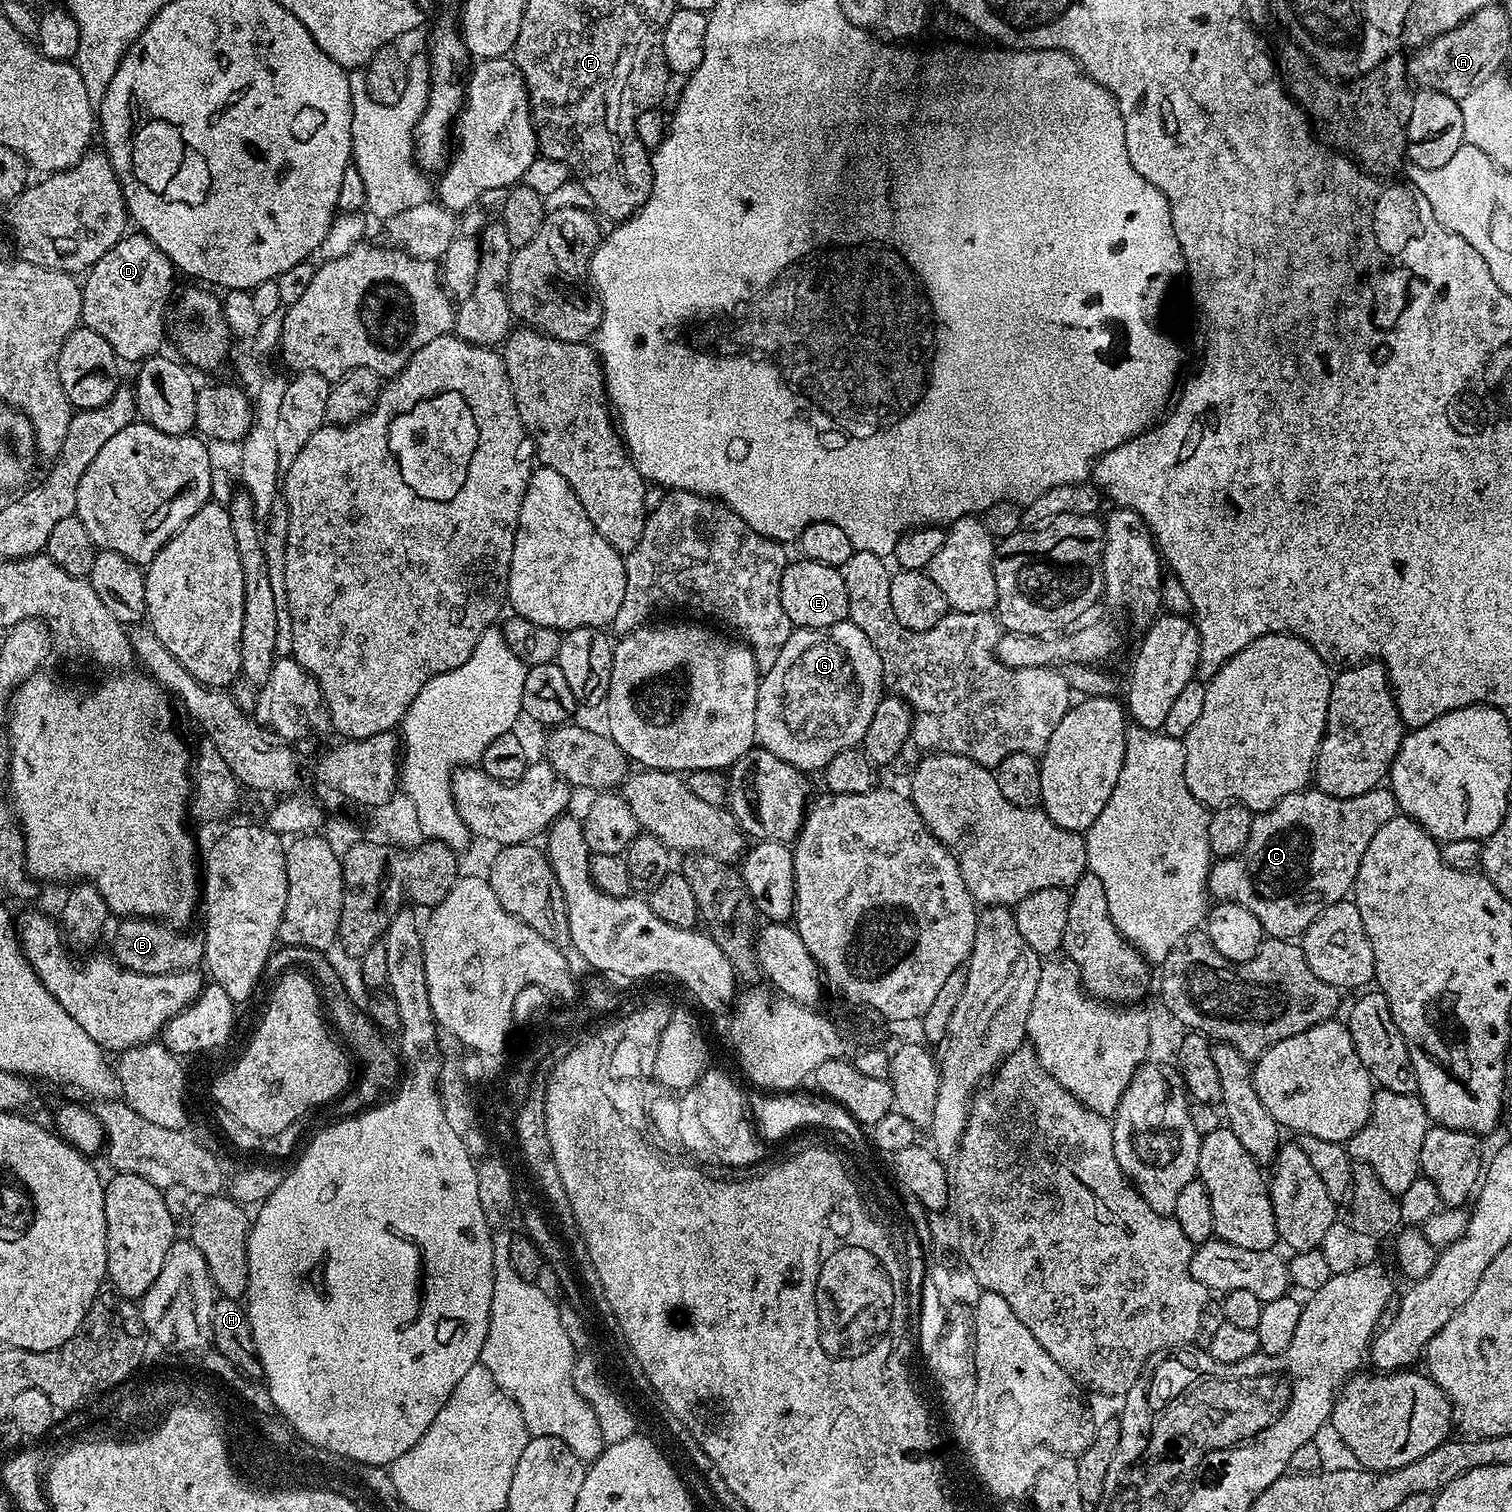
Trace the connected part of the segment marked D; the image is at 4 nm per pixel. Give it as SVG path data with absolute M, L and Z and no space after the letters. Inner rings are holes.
M125 234L82 280L83 327L102 334L124 362L143 362L161 351L160 343L166 340L166 313L174 296L172 283L178 277L172 259L149 236L135 235Z

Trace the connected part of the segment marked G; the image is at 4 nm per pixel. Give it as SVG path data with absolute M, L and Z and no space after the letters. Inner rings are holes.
M852 620L825 628L796 628L786 638L774 666L760 678L754 710L759 747L805 774L819 773L834 754L857 747L863 741L870 718L874 718L874 710L878 710L878 702L885 692L882 658L878 658L878 650L870 646L870 638Z

